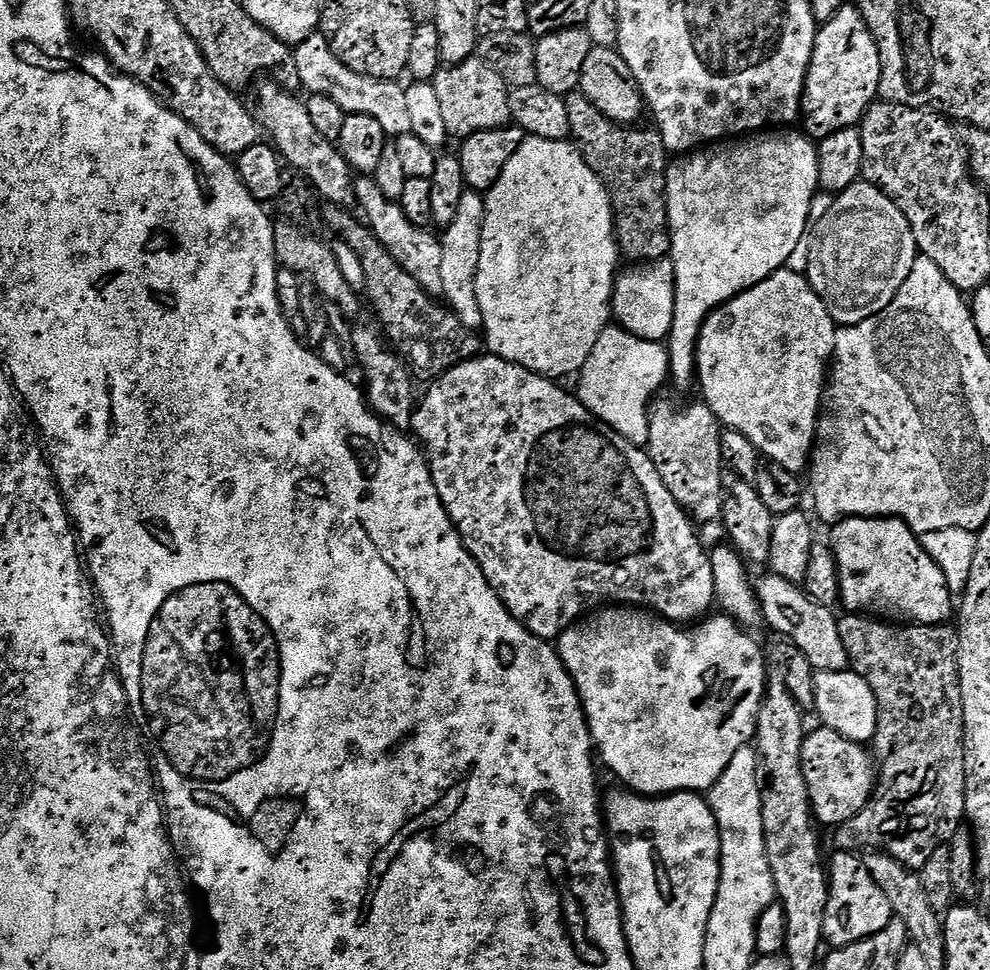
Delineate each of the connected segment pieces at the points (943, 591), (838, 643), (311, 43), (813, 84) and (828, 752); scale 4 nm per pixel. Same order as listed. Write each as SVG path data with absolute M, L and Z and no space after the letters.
M849 516L831 529L830 547L838 562L840 599L852 614L875 614L892 622L910 624L948 624L954 616L954 593L946 582L946 574L926 554L920 536L912 527L895 516Z
M765 572L760 577L757 575L753 579L753 588L761 604L765 625L802 649L817 671L842 672L849 669L851 663L842 642L839 619L831 609L817 603L803 587L788 583L771 572Z
M315 32L295 47L301 85L312 94L320 94L334 100L347 115L363 115L374 118L382 126L385 135L397 138L412 131L406 88L397 81L370 79L350 70L334 54L327 36Z
M855 6L838 9L836 17L816 33L814 54L804 83L803 131L819 142L843 128L856 128L869 106L877 103L881 74L880 51L860 11Z
M816 726L813 732L811 729L805 735L802 770L810 794L813 817L821 825L847 826L866 807L872 793L876 791L878 768L873 753L865 745L856 744L832 728Z

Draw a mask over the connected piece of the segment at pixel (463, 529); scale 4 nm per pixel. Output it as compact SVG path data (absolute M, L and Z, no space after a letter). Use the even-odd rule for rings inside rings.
M481 354L454 366L446 374L431 381L427 385L428 393L425 396L423 393L416 411L413 412L411 431L418 437L430 461L434 486L442 498L442 506L446 506L448 517L460 531L469 554L476 559L482 574L500 595L502 603L508 607L509 614L515 616L540 640L555 641L585 614L605 606L647 606L657 616L674 618L675 623L681 626L707 617L710 612L708 607L713 607L716 599L714 574L709 553L706 548L704 552L699 538L692 533L693 521L683 515L672 516L681 511L680 503L672 497L670 490L666 490L666 482L659 479L658 470L654 470L654 462L648 457L647 451L629 442L610 425L601 423L600 418L579 398L573 393L571 396L566 389L559 388L556 384L559 383L555 379L540 376L528 368L503 360L500 356ZM660 512L664 516L672 517L660 521Z

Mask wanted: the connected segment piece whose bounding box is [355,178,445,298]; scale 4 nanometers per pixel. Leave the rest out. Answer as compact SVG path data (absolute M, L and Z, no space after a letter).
M360 178L355 183L358 208L364 211L363 219L378 238L378 242L382 242L382 246L386 246L390 254L393 254L395 261L432 296L443 297L445 287L442 281L441 237L437 233L435 236L428 228L414 226L414 222L406 218L403 207L382 194L375 179Z

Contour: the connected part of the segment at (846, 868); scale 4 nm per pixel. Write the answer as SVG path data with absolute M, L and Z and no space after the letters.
M840 852L830 860L830 887L824 919L824 938L833 949L845 948L859 940L881 932L894 918L894 909L886 898L884 889L870 878L863 859L852 852Z

